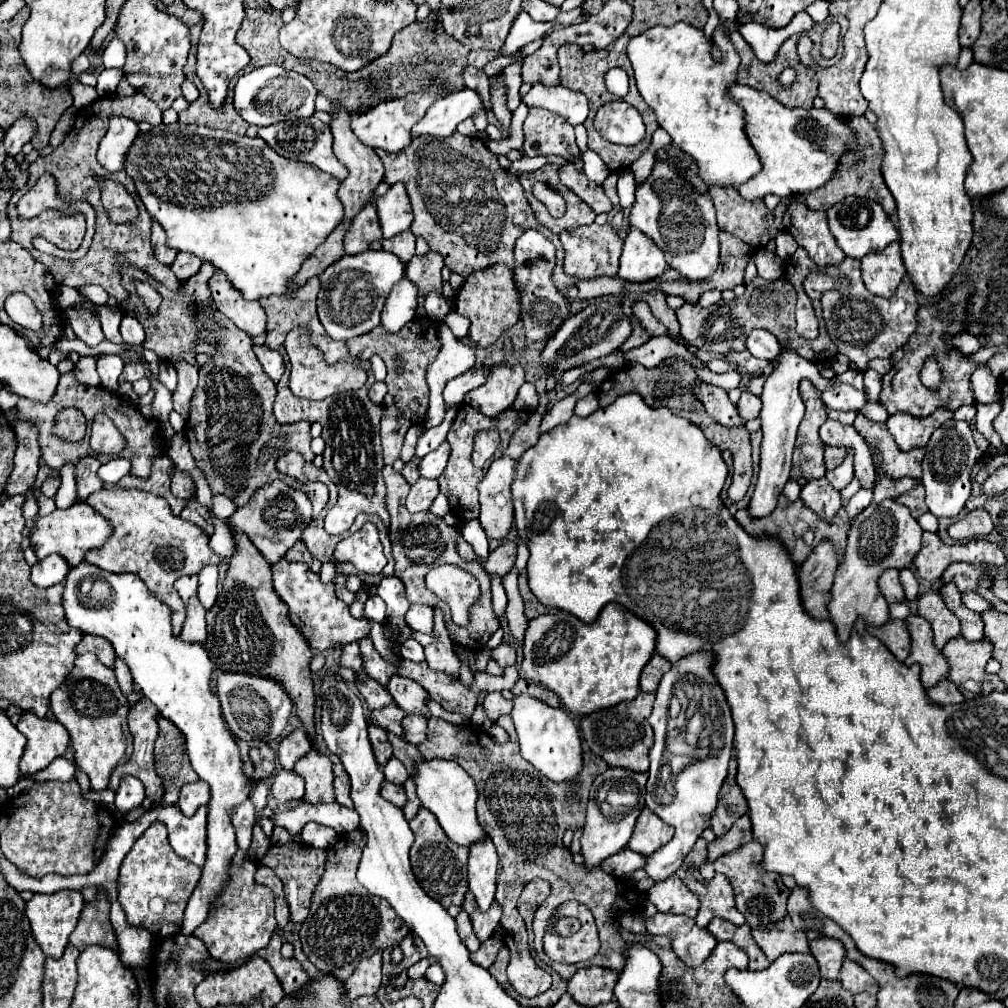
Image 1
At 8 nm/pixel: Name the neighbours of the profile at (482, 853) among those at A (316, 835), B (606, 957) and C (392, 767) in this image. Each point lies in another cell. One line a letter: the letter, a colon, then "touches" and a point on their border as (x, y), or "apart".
A: apart
B: touches (497, 864)
C: apart

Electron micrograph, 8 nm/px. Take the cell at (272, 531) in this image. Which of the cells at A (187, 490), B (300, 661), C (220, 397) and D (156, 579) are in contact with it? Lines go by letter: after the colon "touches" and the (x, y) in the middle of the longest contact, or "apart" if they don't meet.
A: apart
B: touches (252, 544)
C: touches (289, 486)
D: apart

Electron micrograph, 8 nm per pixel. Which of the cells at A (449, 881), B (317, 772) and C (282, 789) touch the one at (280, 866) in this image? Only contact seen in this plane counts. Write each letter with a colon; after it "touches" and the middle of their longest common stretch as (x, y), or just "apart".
A: apart
B: apart
C: apart

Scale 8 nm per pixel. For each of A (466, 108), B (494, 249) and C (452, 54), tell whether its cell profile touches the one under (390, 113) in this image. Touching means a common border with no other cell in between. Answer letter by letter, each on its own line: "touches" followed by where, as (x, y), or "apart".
A: touches (427, 110)
B: touches (396, 151)
C: touches (414, 91)

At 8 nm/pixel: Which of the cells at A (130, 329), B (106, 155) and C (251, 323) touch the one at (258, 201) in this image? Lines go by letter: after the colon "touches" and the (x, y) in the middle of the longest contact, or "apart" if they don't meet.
A: apart
B: touches (128, 150)
C: touches (235, 286)

